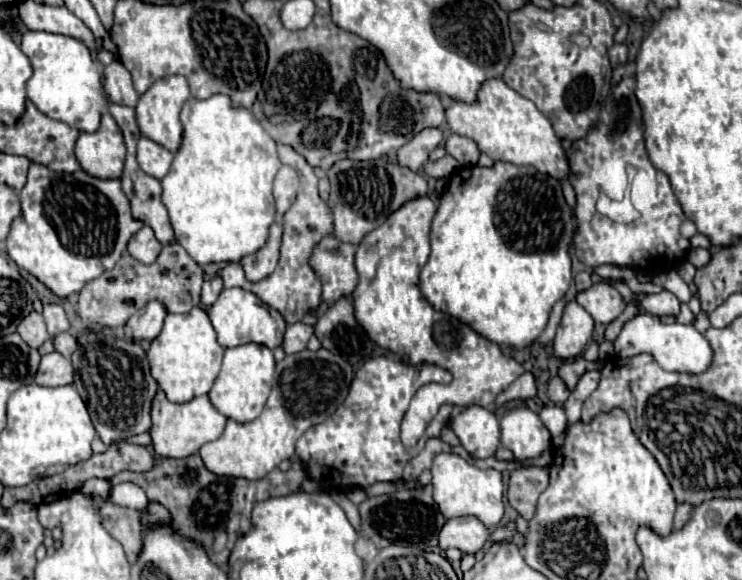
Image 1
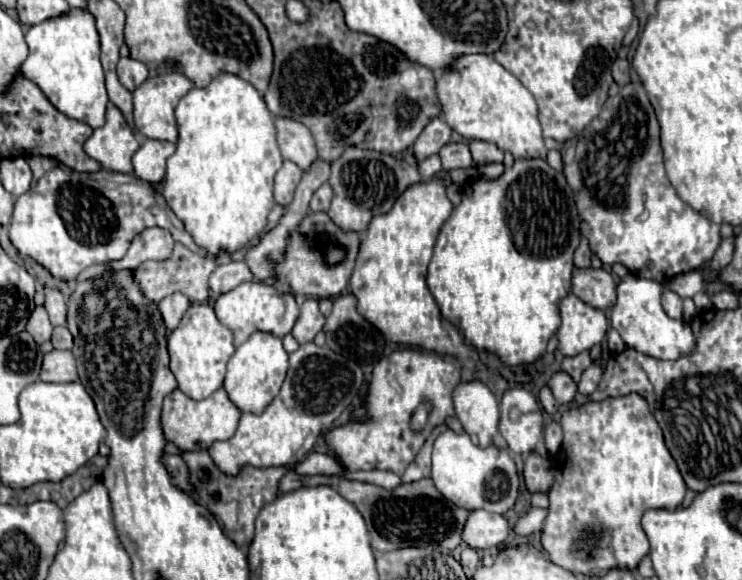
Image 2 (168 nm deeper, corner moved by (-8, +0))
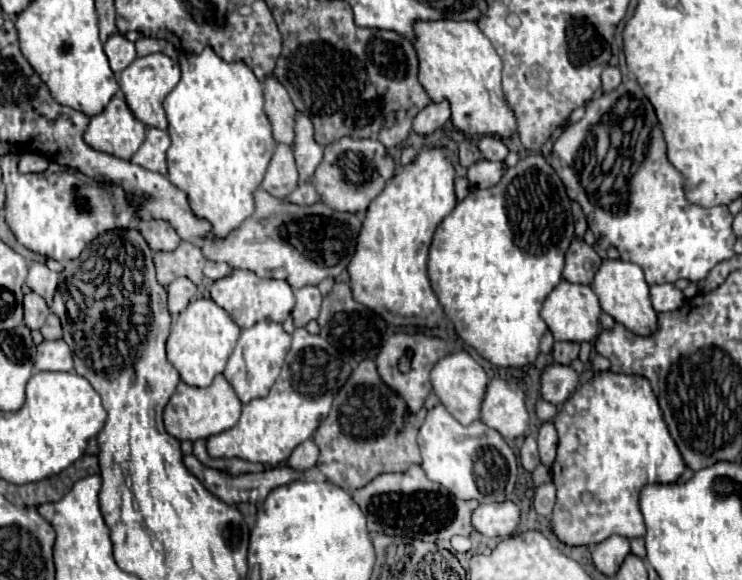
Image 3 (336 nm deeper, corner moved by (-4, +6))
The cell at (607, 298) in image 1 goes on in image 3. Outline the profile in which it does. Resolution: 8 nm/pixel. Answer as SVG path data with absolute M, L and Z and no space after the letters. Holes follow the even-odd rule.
M572 238L570 248L566 252L566 266L564 266L564 280L574 284L590 284L596 270L600 268L602 258L596 254L592 246L588 246L584 240Z

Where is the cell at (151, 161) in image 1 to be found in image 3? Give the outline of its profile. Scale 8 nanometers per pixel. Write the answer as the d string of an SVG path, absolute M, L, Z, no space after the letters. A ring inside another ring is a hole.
M148 128L146 140L138 148L138 152L132 156L132 162L164 176L166 174L166 150L168 150L168 146L170 146L170 136L166 130Z

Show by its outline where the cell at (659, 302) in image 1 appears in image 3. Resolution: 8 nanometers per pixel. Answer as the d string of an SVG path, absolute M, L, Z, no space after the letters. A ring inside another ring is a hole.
M660 284L650 286L650 300L656 312L670 312L684 304L684 294L674 284Z

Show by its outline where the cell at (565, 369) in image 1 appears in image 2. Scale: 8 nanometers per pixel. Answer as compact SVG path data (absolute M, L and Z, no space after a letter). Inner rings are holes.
M580 352L578 356L564 358L564 360L562 360L562 370L568 372L568 374L574 378L574 382L580 382L582 372L584 372L588 366L592 366L592 358L590 358L588 352Z

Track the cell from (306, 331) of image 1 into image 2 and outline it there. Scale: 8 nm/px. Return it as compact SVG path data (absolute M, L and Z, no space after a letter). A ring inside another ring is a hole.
M306 300L300 308L300 316L294 324L292 336L296 338L298 344L306 344L314 340L314 336L322 330L322 326L324 326L324 316L318 310L318 302Z

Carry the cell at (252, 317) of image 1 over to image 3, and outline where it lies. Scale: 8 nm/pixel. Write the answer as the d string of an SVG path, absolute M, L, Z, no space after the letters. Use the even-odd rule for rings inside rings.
M232 270L228 276L216 280L210 286L210 294L212 300L218 306L222 306L240 328L250 328L264 318L272 318L274 322L284 322L294 308L294 290L290 288L288 282L258 278L250 270Z

